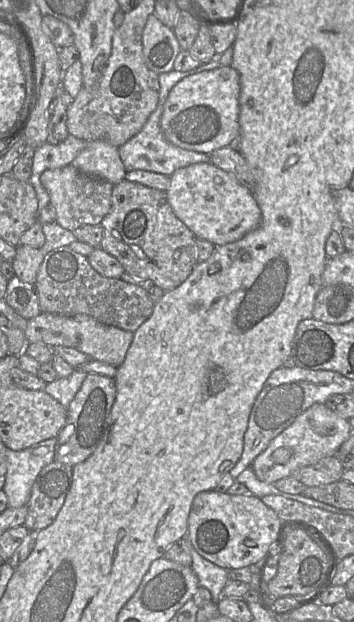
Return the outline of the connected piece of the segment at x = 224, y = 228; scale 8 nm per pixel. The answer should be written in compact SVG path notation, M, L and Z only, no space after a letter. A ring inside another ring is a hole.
M211 162L196 163L176 170L170 177L167 199L176 217L194 234L215 246L235 242L261 225L262 213L253 192ZM219 177L220 182L215 178Z

